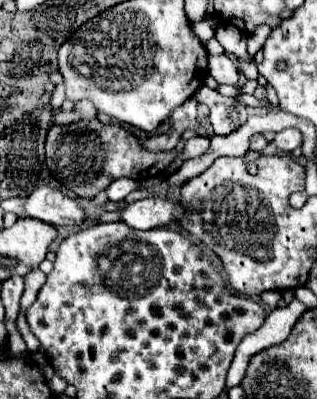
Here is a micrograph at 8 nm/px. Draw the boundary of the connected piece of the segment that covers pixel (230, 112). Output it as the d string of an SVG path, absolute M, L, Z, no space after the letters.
M202 86L196 92L196 100L204 102L210 108L210 124L216 134L230 134L246 122L246 106L236 98L222 96L208 86Z

